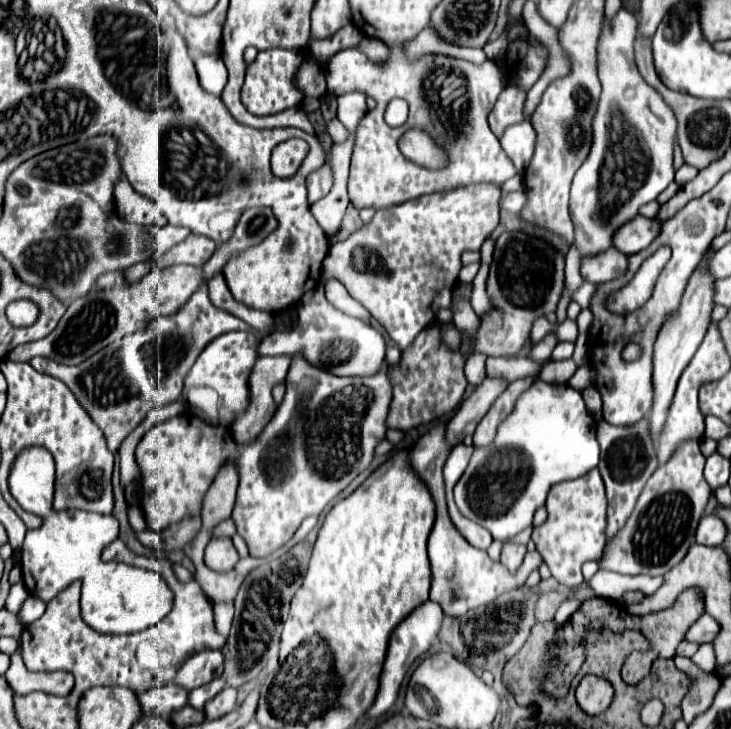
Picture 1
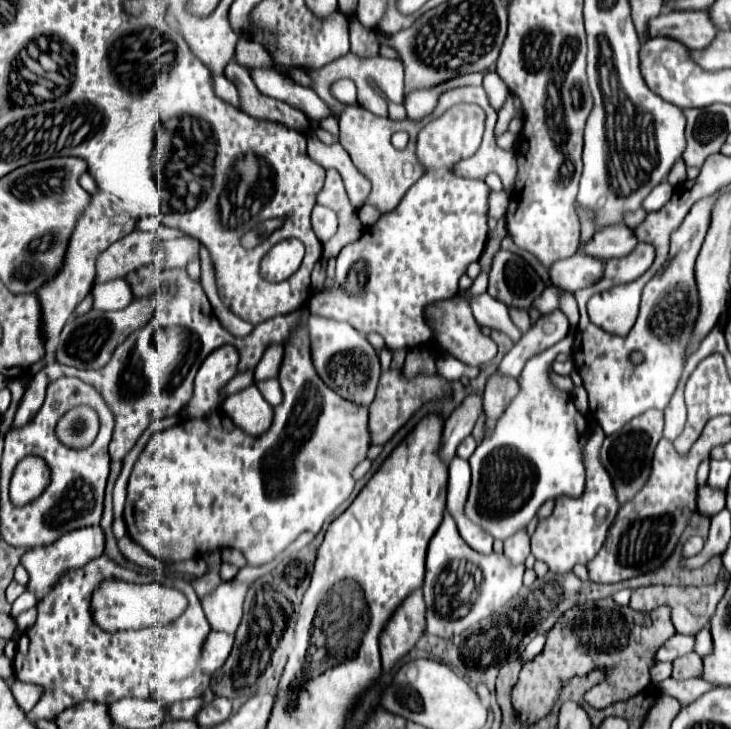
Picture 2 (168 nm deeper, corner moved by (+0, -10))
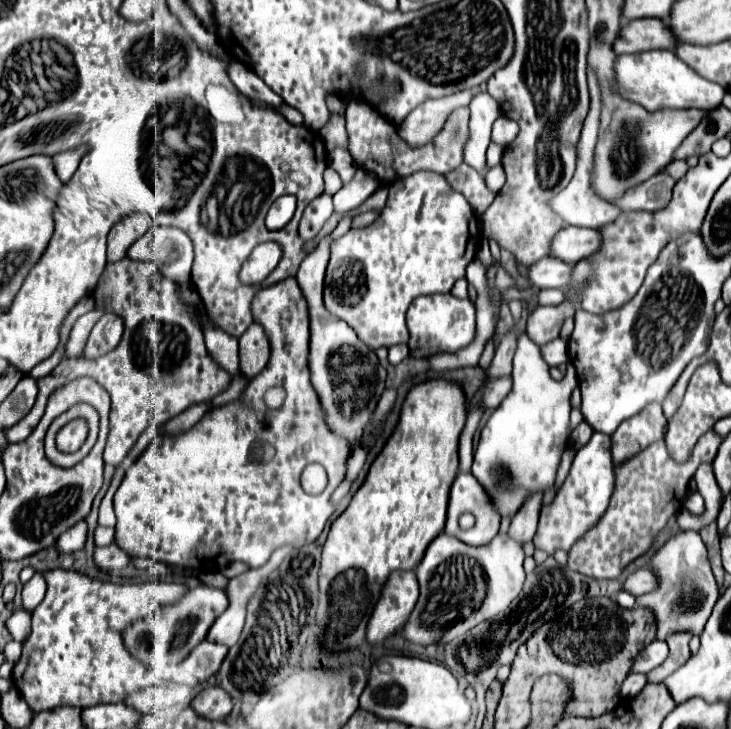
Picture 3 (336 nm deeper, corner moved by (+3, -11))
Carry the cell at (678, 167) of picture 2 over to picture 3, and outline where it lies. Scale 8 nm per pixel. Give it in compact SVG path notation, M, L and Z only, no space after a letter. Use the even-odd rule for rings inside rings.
M674 160L674 162L670 162L670 164L666 166L664 172L666 172L668 176L672 176L674 180L680 180L680 178L688 172L688 166L686 166L684 160Z

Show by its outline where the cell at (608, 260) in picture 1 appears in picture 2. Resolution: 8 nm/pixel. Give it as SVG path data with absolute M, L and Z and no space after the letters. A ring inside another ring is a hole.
M575 253L573 257L561 259L549 267L551 283L563 291L577 291L583 287L589 287L603 275L603 261Z

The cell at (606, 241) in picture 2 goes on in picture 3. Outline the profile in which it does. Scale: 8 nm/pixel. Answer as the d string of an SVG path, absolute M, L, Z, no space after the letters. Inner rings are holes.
M566 226L552 240L552 256L566 262L580 262L602 248L602 234L590 228Z

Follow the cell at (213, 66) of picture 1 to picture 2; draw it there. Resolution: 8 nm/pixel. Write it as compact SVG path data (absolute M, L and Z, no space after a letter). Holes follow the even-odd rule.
M223 75L213 77L213 87L215 87L215 93L217 93L221 99L225 99L227 103L231 103L231 105L235 105L235 107L241 105L239 93L237 93L235 85L233 85L229 79L225 79Z

